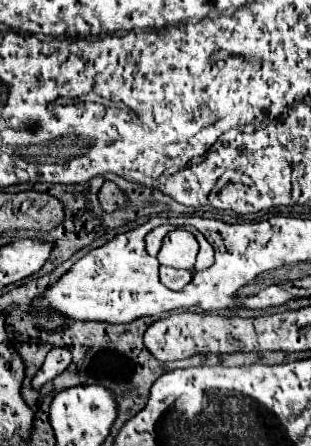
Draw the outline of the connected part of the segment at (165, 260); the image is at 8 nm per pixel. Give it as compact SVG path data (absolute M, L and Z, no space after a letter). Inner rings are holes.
M174 228L164 238L162 250L158 252L158 260L162 266L192 270L196 254L198 254L198 242L194 234L184 228Z

